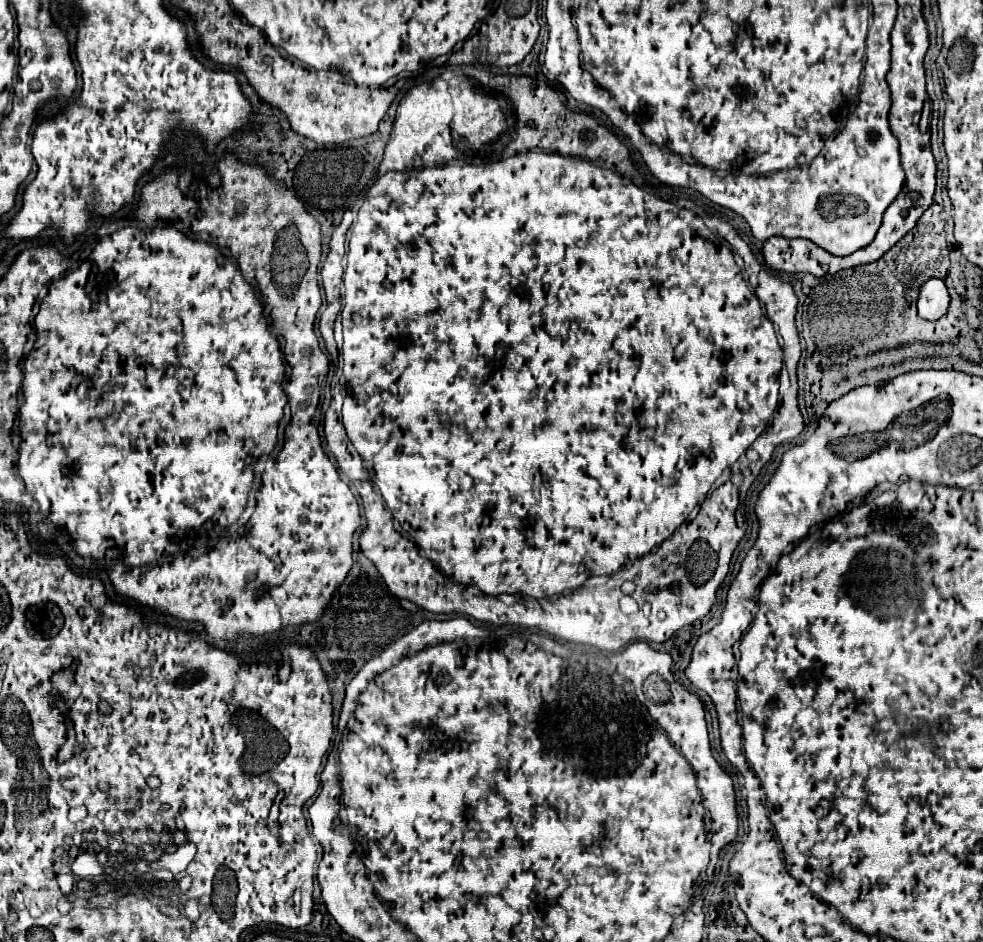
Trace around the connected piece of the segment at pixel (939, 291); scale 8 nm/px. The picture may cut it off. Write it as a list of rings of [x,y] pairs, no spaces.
[[[939,278],[927,280],[921,288],[919,302],[917,302],[919,316],[925,320],[939,320],[947,312],[947,308],[949,308],[949,292],[943,280]]]

